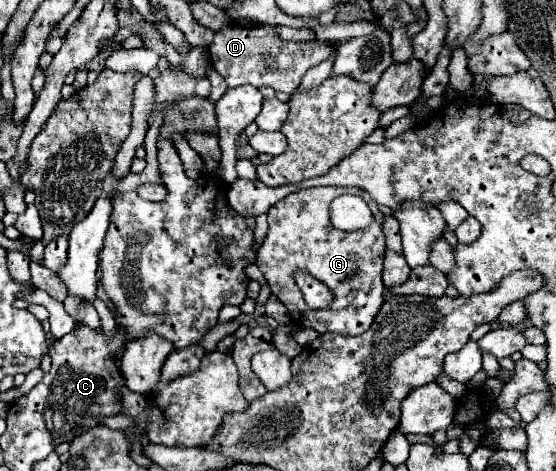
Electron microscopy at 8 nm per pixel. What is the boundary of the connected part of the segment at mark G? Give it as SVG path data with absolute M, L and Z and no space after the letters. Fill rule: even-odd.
M315 187L303 189L287 195L269 209L269 231L265 243L257 249L257 267L263 271L271 293L289 309L293 323L299 327L311 327L317 333L341 333L341 335L361 335L365 333L375 315L383 305L385 285L381 281L383 271L383 251L385 237L381 231L383 213L377 203L359 187ZM337 195L359 195L375 213L375 219L369 227L355 233L345 233L335 229L327 219L327 205ZM297 269L309 271L313 277L323 281L333 291L333 303L325 309L311 309L303 301L303 295L297 293L293 273Z

